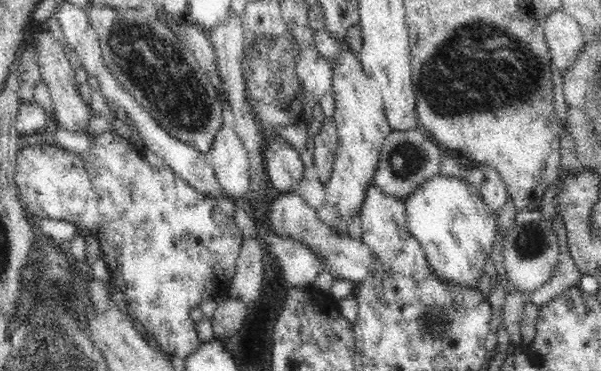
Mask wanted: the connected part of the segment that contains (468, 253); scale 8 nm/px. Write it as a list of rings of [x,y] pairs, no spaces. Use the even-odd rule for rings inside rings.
[[[435,176],[405,199],[408,228],[424,250],[430,274],[452,290],[478,288],[495,246],[501,253],[505,242],[499,210],[491,209],[463,176]]]

